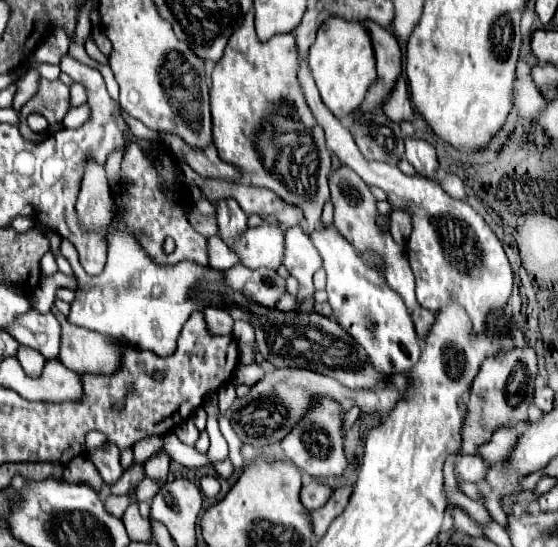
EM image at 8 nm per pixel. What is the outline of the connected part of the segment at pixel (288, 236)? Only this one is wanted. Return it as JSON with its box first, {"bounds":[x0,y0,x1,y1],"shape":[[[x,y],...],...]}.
{"bounds":[283,226,321,298],"shape":[[[293,226],[285,232],[285,258],[283,266],[287,266],[289,274],[299,280],[297,298],[313,296],[313,274],[321,268],[321,258],[309,236],[301,230],[301,226]]]}

